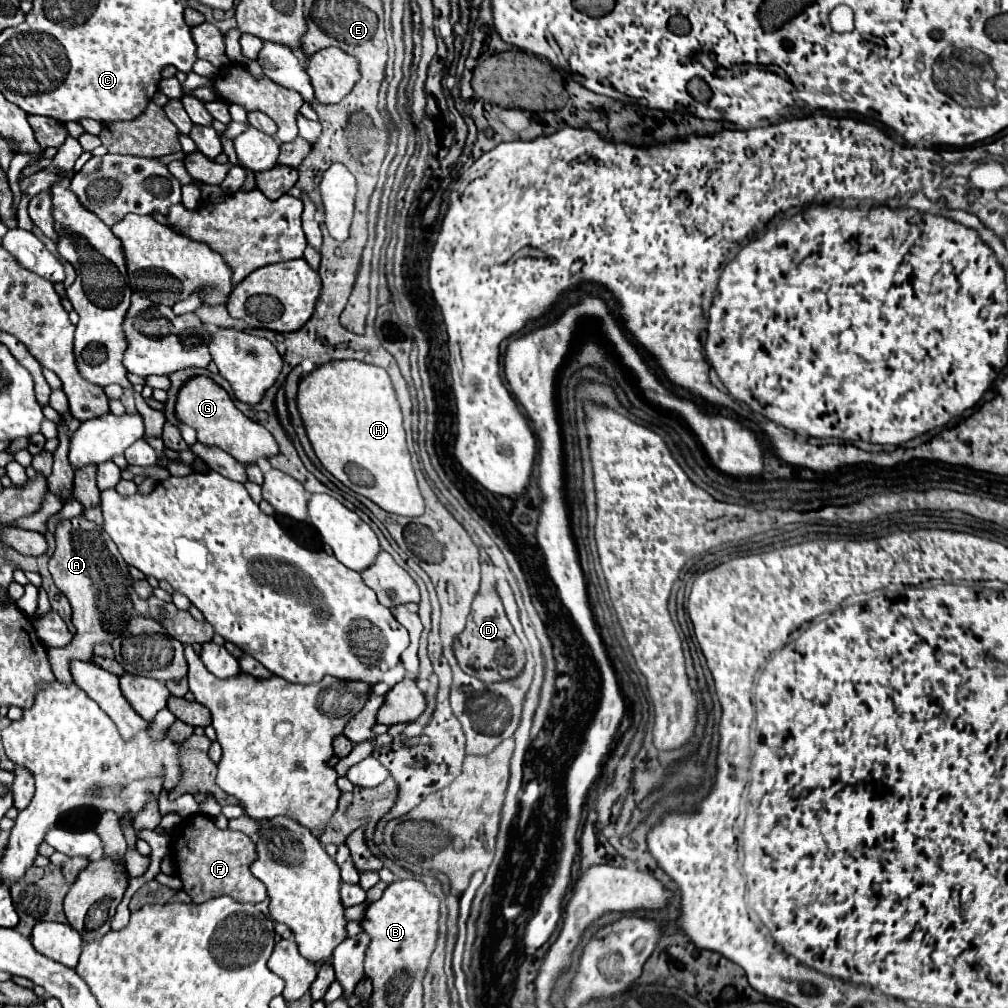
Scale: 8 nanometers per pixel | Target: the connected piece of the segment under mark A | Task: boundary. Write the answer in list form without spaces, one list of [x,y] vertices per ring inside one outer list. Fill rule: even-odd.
[[[85,517],[65,519],[55,525],[55,535],[57,547],[49,561],[49,569],[55,587],[69,599],[73,607],[73,625],[77,629],[77,635],[67,647],[47,649],[47,657],[55,679],[67,685],[73,683],[69,661],[91,661],[93,645],[99,641],[111,643],[115,637],[121,637],[123,629],[127,627],[127,621],[135,615],[131,603],[133,579],[121,553],[117,553],[115,543],[97,523],[91,523]]]

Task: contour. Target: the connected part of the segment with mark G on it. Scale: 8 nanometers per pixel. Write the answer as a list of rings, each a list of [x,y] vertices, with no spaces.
[[[193,377],[179,391],[175,413],[179,421],[191,425],[197,431],[197,441],[207,447],[219,447],[233,455],[241,465],[257,463],[259,459],[271,459],[279,453],[279,445],[273,435],[259,423],[245,417],[231,401],[229,393],[221,389],[209,377]]]

